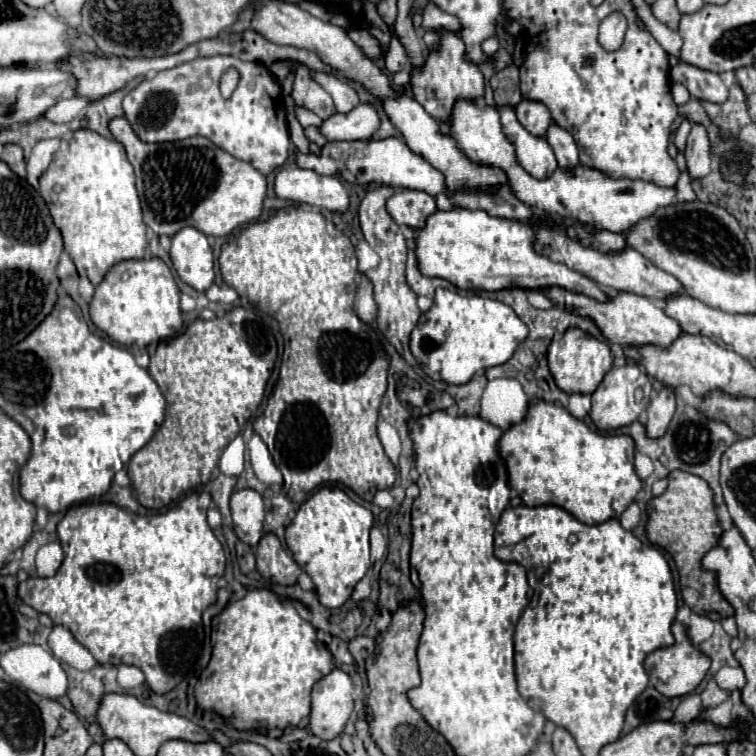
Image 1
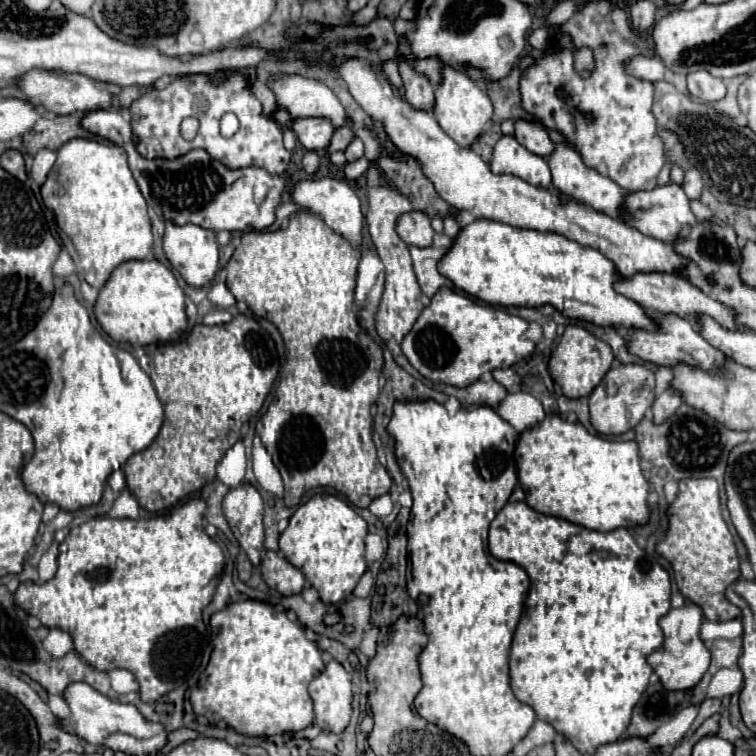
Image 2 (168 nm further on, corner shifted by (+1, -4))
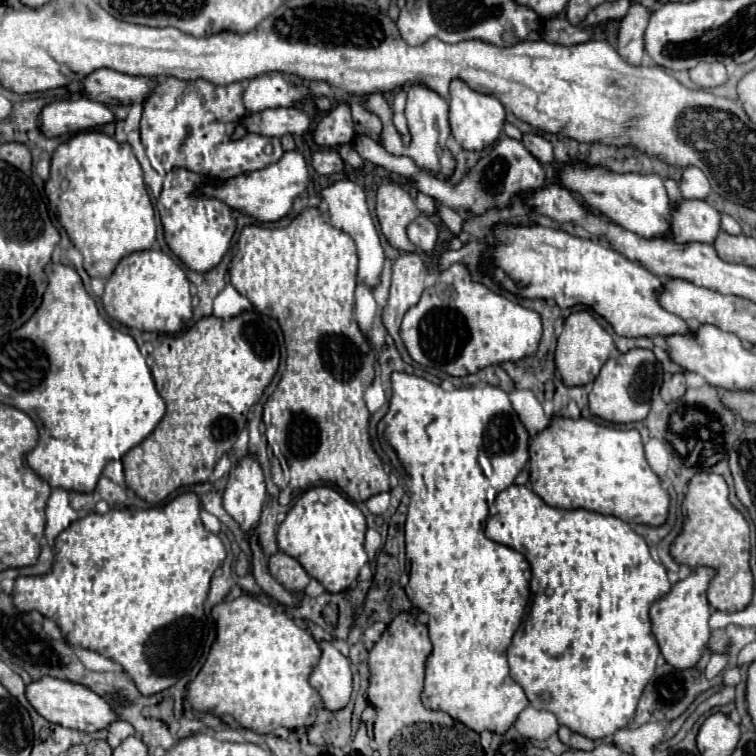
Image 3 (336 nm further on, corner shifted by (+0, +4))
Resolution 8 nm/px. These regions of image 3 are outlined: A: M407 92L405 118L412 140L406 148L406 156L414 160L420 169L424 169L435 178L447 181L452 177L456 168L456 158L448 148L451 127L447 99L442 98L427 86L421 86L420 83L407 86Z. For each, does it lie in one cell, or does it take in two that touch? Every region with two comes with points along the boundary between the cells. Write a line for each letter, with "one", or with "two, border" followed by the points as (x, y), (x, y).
A: one

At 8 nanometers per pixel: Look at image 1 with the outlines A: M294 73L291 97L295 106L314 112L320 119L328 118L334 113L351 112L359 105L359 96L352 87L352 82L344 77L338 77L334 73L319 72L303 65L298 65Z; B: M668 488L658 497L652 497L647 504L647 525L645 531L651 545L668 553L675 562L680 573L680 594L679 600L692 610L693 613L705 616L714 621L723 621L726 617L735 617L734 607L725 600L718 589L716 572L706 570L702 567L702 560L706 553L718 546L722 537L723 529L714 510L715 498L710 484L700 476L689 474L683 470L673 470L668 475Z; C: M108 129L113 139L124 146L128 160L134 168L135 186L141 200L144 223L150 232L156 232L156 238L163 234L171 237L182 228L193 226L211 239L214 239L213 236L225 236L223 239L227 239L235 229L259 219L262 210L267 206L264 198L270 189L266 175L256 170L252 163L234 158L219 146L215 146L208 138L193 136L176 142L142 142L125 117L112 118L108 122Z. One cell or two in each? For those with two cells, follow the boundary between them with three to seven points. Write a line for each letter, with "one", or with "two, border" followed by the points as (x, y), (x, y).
A: two, border (309, 69), (309, 75), (329, 95), (337, 112)
B: one
C: one

